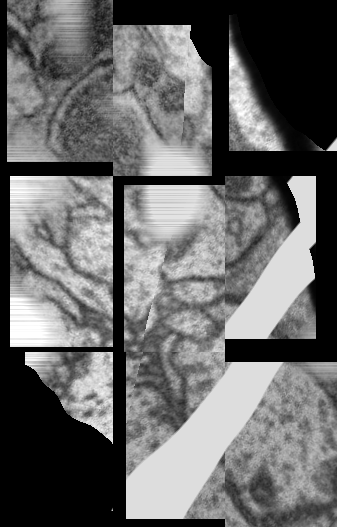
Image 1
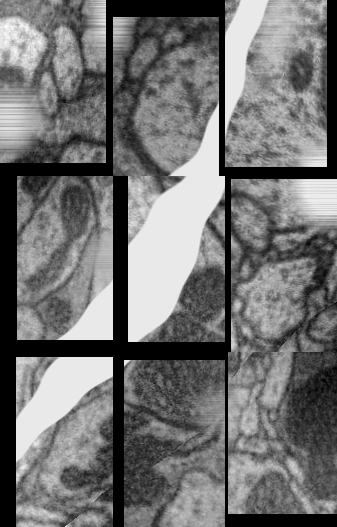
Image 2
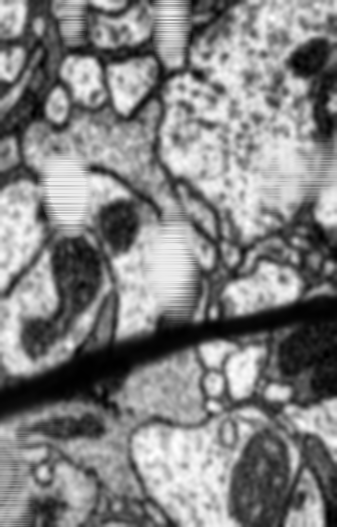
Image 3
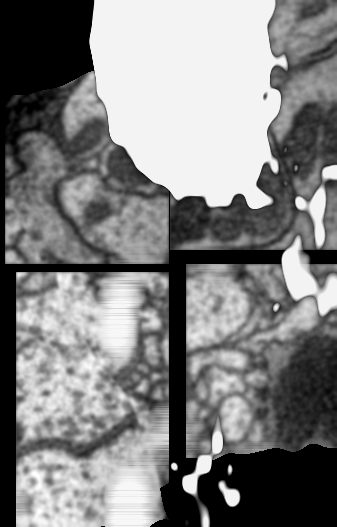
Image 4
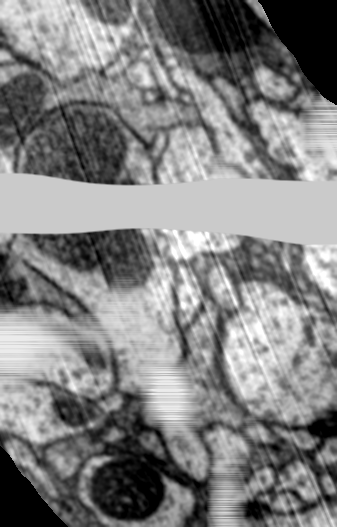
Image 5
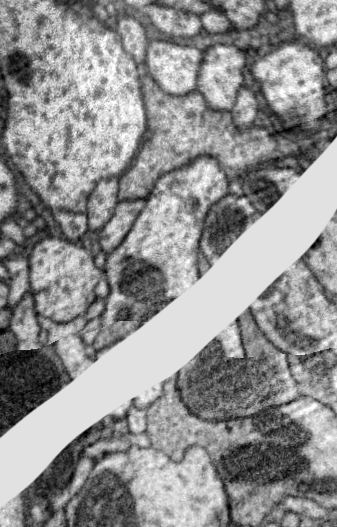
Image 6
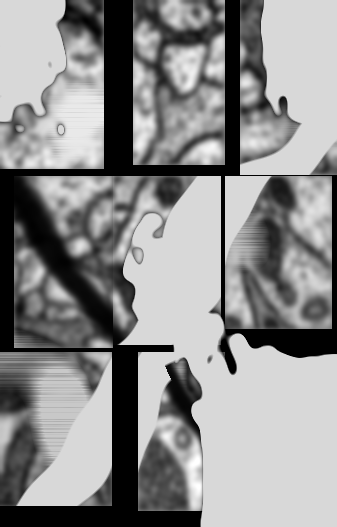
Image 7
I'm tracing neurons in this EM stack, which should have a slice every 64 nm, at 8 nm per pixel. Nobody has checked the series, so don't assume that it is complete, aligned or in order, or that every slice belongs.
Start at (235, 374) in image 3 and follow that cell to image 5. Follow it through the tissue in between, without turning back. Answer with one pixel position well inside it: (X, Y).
(234, 148)

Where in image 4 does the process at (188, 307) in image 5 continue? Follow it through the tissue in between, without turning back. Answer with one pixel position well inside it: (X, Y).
(156, 284)

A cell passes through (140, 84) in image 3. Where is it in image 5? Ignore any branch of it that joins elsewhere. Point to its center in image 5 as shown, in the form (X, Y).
(230, 452)

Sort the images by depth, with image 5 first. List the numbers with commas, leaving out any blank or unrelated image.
5, 1, 2, 6, 4, 7, 3

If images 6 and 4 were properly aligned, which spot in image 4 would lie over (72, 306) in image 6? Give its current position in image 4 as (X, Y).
(235, 293)

